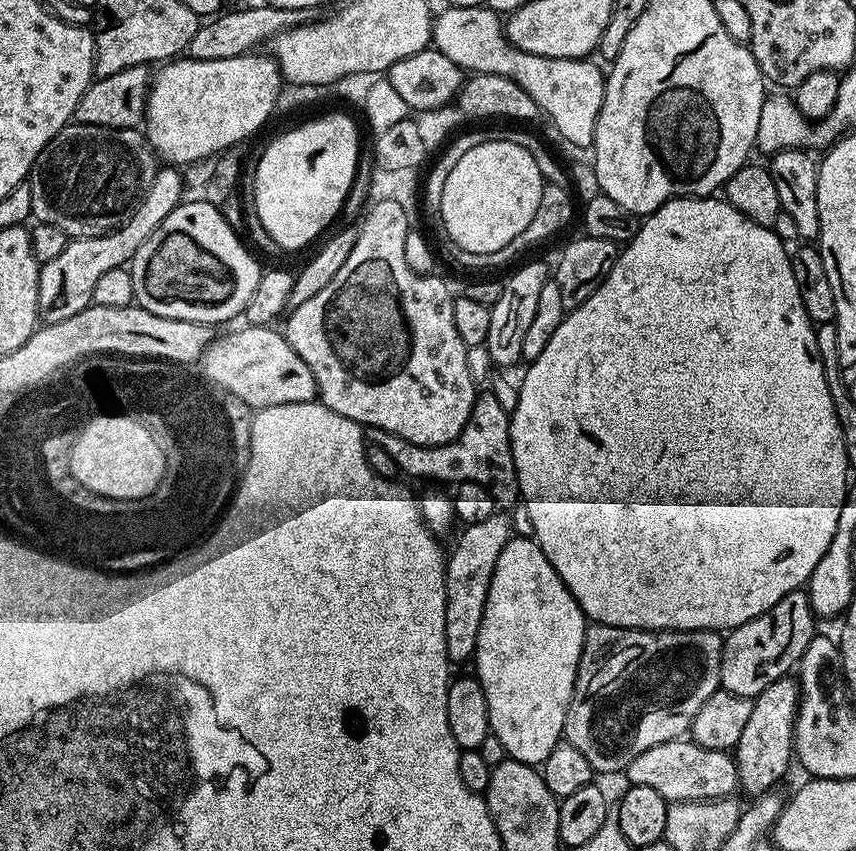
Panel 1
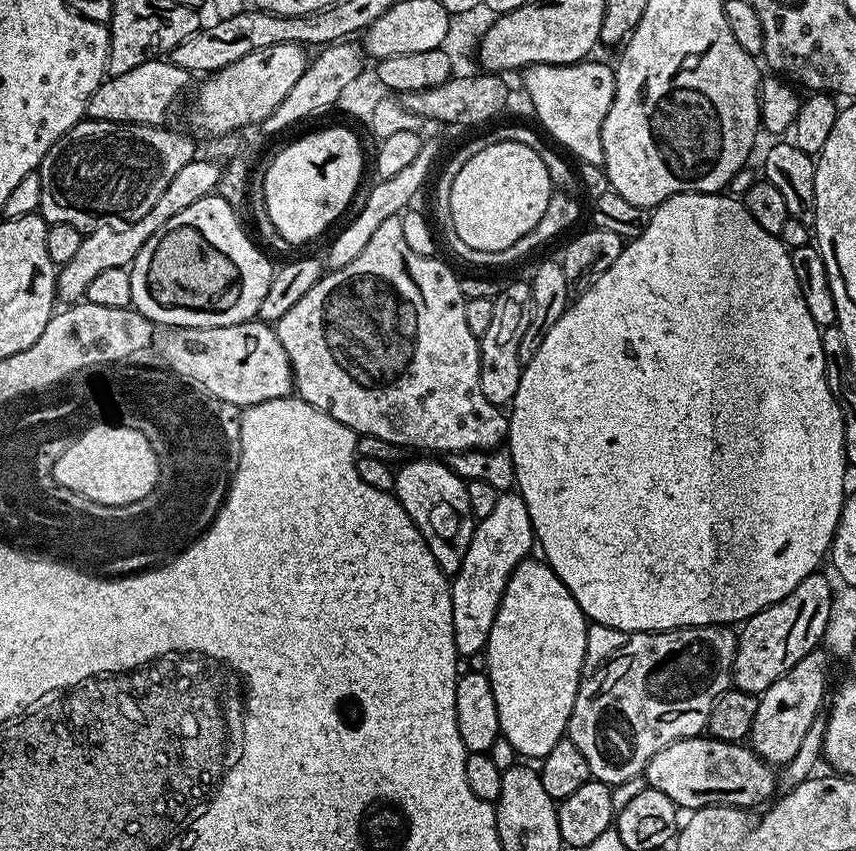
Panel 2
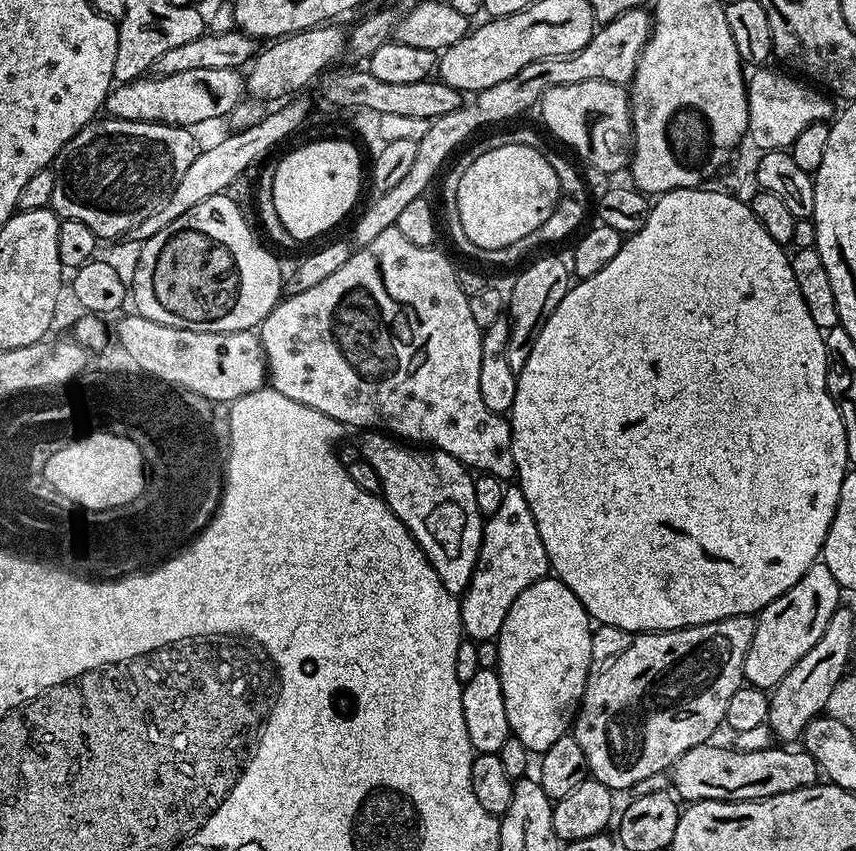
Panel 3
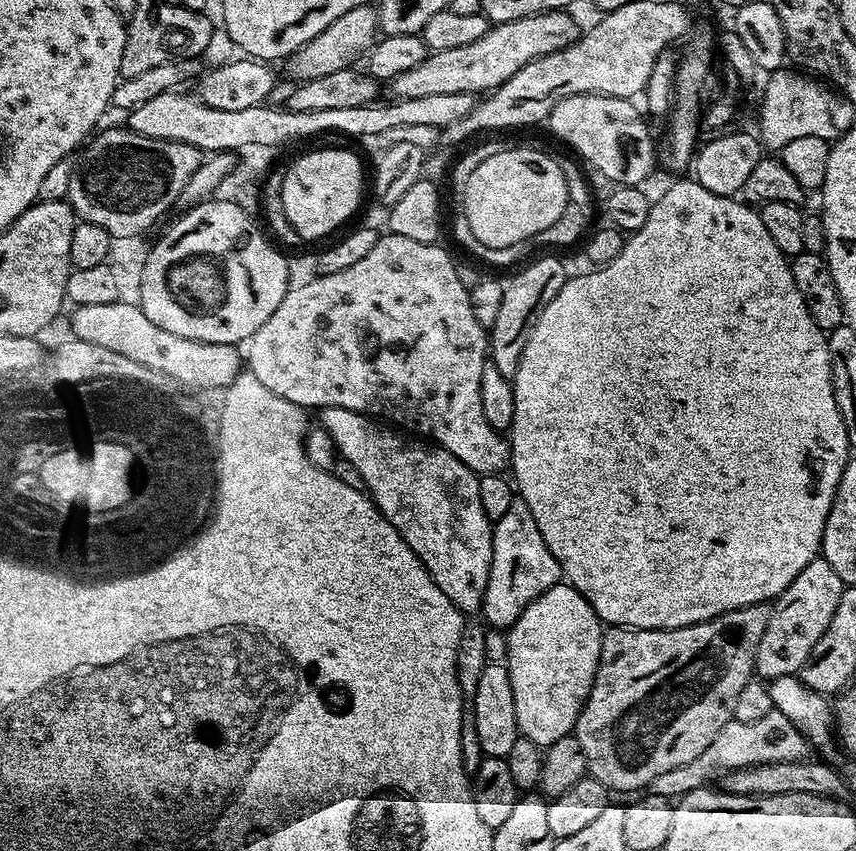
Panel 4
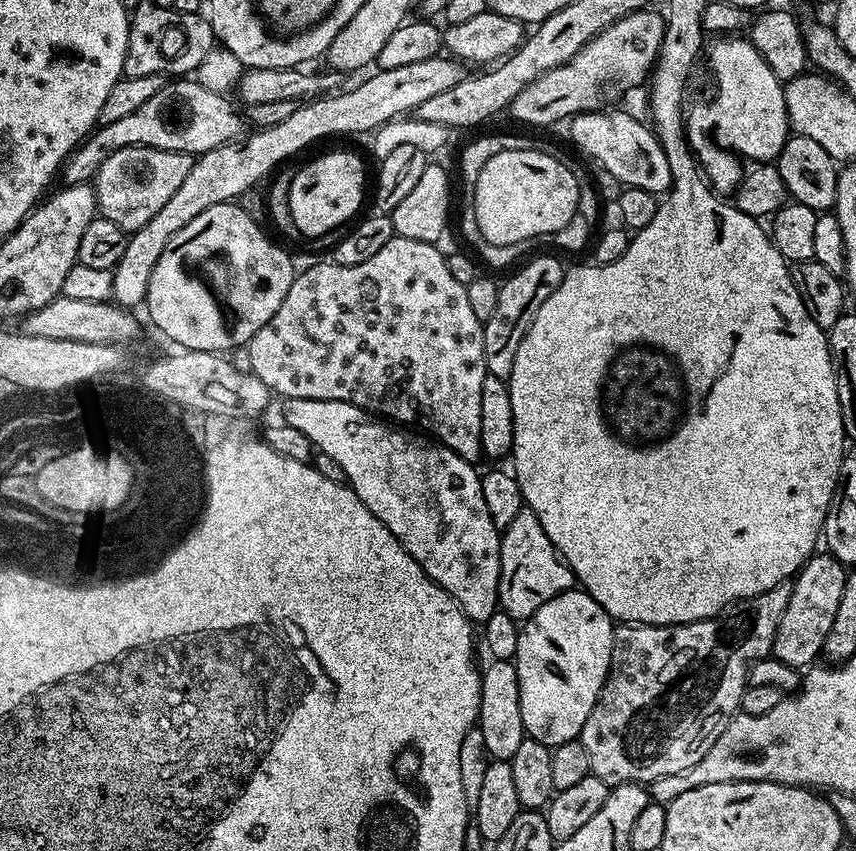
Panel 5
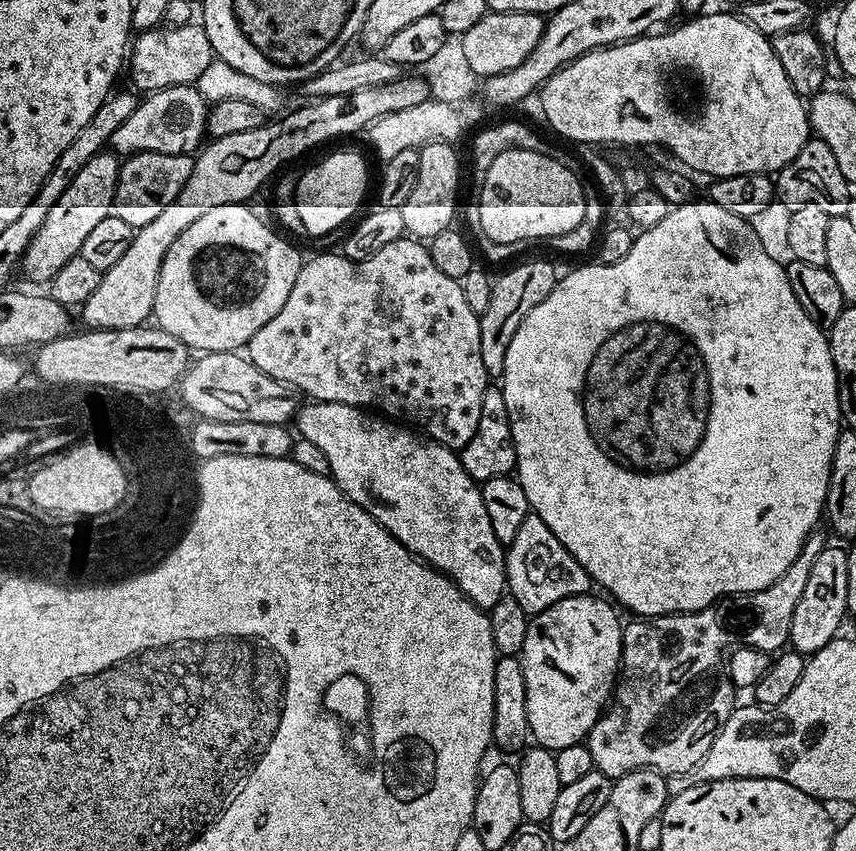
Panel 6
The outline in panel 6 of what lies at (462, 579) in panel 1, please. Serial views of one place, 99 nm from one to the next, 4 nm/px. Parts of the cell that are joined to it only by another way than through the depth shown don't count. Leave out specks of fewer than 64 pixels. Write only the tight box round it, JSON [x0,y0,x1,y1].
[505,514,593,614]

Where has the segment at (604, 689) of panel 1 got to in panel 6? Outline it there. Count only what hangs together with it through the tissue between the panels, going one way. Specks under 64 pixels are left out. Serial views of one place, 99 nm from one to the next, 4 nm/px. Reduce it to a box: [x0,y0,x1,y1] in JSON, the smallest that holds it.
[586,530,825,778]

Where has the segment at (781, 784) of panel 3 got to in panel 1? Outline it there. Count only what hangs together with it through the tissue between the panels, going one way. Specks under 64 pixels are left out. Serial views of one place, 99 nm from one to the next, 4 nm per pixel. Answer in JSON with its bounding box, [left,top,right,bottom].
[626,738,740,802]

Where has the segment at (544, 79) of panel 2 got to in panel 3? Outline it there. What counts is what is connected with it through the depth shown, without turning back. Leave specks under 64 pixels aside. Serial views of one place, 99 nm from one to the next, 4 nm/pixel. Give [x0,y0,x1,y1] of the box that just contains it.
[538,81,632,174]

